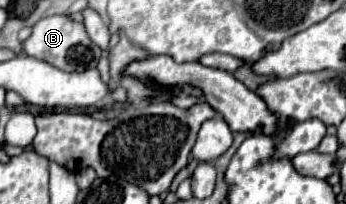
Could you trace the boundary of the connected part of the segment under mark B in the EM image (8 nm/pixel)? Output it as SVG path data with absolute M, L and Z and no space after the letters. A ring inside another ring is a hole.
M48 16L38 20L36 26L32 28L32 36L24 42L24 54L50 62L52 66L66 72L82 72L88 68L96 68L102 50L96 44L92 44L84 24L78 24L68 16Z

